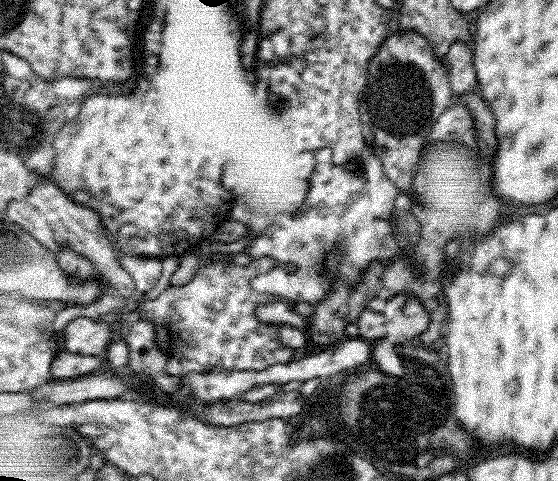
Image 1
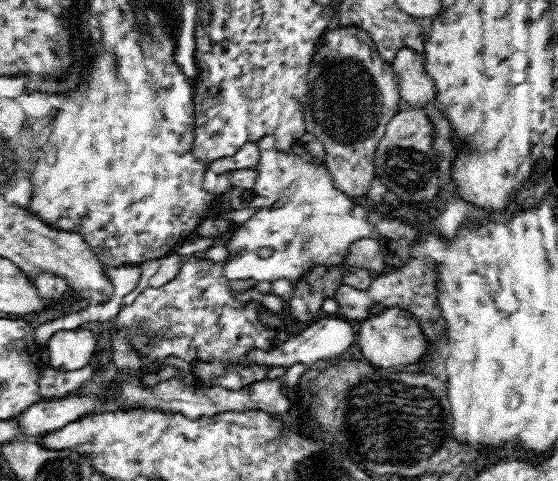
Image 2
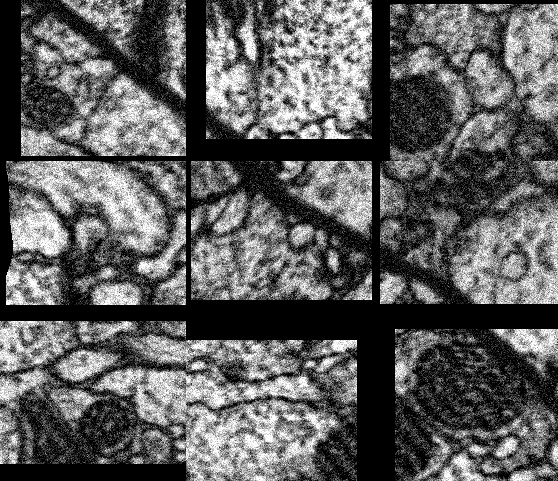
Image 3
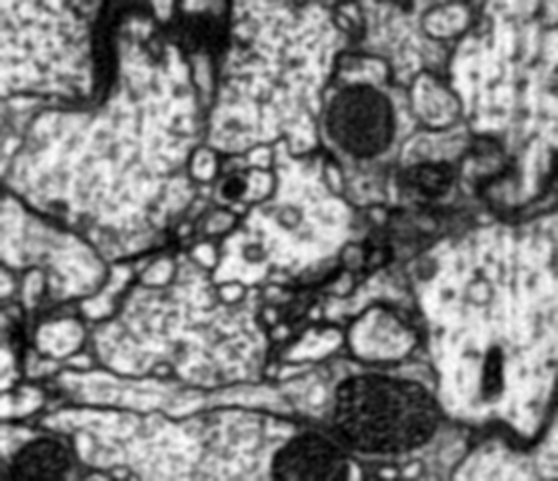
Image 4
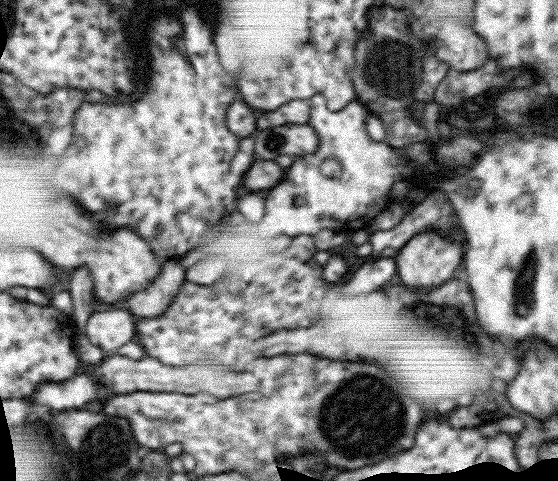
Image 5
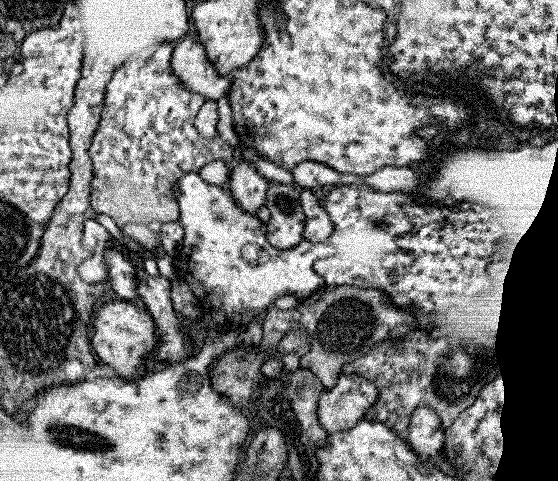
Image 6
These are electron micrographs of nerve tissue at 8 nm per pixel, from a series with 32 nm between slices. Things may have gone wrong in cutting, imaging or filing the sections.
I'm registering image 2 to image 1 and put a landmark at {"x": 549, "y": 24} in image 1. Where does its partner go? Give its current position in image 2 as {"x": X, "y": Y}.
{"x": 503, "y": 39}

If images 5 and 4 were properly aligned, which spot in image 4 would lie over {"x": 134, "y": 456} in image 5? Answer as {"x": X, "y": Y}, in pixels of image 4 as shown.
{"x": 76, "y": 475}

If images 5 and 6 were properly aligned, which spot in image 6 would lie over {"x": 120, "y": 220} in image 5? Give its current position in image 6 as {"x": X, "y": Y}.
{"x": 274, "y": 31}

